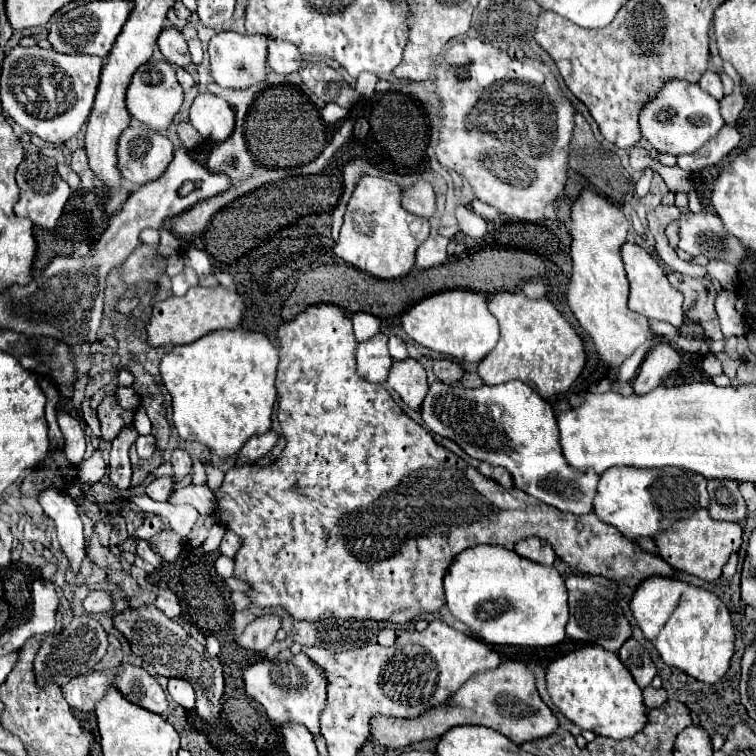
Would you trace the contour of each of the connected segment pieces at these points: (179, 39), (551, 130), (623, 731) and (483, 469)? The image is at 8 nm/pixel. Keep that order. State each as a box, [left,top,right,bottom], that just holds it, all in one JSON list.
[[157,28,191,68],[433,38,575,222],[547,646,647,740],[477,464,513,488]]

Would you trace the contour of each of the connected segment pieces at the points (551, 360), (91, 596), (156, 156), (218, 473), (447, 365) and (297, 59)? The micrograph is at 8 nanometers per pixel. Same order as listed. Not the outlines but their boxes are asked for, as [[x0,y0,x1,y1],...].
[[477,292,587,400],[83,590,111,614],[117,126,173,186],[203,463,225,491],[433,358,463,384],[267,40,303,74]]

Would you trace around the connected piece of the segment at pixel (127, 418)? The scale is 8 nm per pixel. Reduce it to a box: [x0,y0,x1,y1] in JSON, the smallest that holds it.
[97,392,135,442]

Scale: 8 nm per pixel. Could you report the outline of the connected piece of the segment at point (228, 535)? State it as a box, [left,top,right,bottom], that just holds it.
[219,532,241,556]

